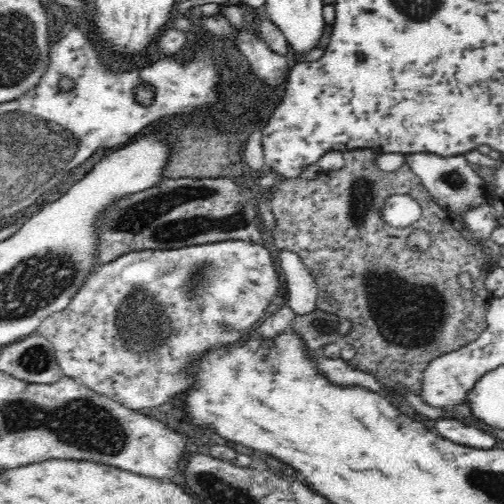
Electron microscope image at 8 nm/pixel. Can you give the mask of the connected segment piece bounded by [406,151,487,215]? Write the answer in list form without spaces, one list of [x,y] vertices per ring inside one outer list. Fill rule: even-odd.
[[[410,153],[406,156],[407,165],[420,178],[425,188],[429,191],[435,202],[449,209],[453,215],[464,212],[468,206],[476,206],[480,202],[486,202],[486,187],[484,180],[480,178],[468,165],[464,155],[440,156],[439,154]]]

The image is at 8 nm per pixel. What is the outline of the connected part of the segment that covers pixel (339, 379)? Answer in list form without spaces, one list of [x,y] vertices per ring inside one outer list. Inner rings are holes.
[[[318,357],[317,364],[318,369],[322,373],[326,373],[326,377],[332,382],[337,382],[338,384],[359,384],[374,392],[382,389],[381,383],[372,375],[352,367],[352,365],[347,364],[347,361],[342,358],[329,359]]]

